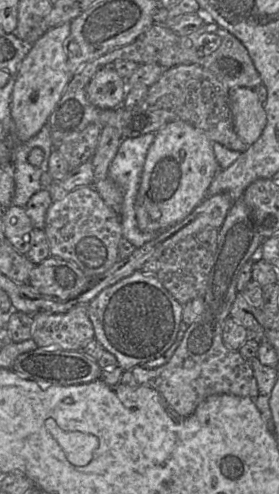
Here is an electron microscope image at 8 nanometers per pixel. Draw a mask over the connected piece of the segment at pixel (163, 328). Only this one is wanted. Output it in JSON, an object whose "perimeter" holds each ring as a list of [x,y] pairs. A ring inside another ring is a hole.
{"perimeter":[[[141,270],[103,289],[88,305],[94,338],[112,353],[123,370],[140,366],[163,355],[173,344],[182,322],[183,306],[156,275]]]}

